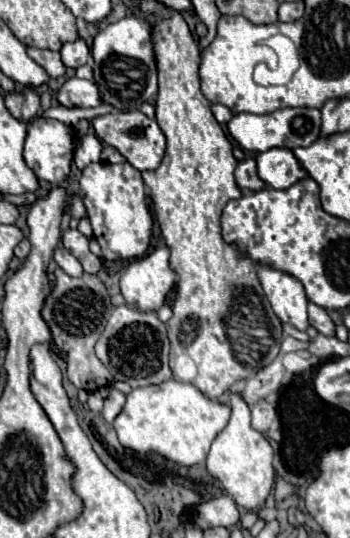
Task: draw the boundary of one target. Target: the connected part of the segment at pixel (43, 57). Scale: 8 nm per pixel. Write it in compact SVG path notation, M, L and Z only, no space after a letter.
M28 48L28 54L42 66L46 68L46 72L52 78L64 76L66 74L66 66L60 58L60 52L52 52L52 50L38 50L38 48Z

